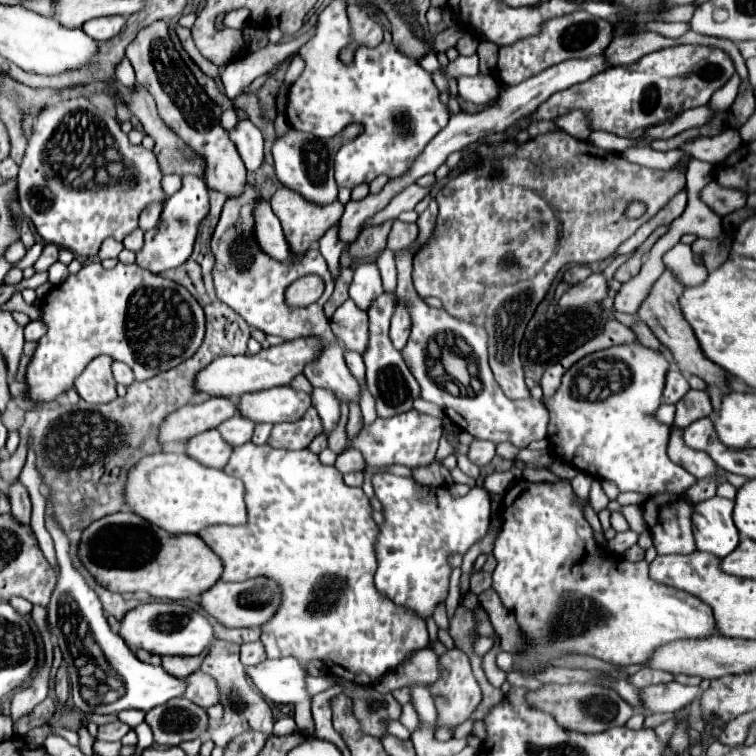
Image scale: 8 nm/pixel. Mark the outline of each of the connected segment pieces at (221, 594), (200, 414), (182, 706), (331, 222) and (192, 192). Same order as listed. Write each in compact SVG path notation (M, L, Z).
M254 578L236 584L216 582L216 586L200 594L200 606L226 628L252 628L262 626L262 622L276 612L276 606L280 606L280 590L276 590L276 584L268 582L266 578Z
M210 398L200 404L186 404L164 418L158 428L158 442L166 446L170 442L188 440L204 430L216 428L224 418L236 414L236 400L230 398Z
M174 698L146 714L146 724L154 732L154 744L178 746L184 740L200 738L208 730L208 714L186 698Z
M286 188L276 190L270 204L272 204L272 210L276 212L276 216L282 222L284 236L286 236L288 246L290 246L290 250L296 258L302 258L310 250L310 246L326 234L326 230L336 226L342 218L342 212L344 212L344 206L338 200L332 202L332 206L316 206L316 204L310 204L308 200L300 198L300 194L296 194L292 190L286 190Z
M184 176L182 178L182 190L176 192L174 196L170 196L164 202L164 210L160 216L160 224L146 232L144 236L144 248L136 254L136 264L140 268L146 268L154 274L168 270L168 268L176 268L180 264L184 264L194 248L196 236L198 236L198 228L200 222L208 216L210 212L210 200L208 200L208 186L202 178L196 176Z

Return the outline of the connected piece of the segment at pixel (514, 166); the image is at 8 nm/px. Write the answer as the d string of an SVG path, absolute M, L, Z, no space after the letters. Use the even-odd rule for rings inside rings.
M550 132L550 134L542 134L538 138L532 138L530 142L522 144L516 148L514 156L506 156L506 158L484 158L478 166L460 172L452 178L448 178L448 182L438 190L438 206L440 206L440 214L438 214L438 222L436 222L436 236L434 240L414 258L414 272L412 272L412 280L414 280L414 288L420 296L436 296L442 300L444 310L458 320L464 322L472 322L482 326L488 332L488 358L490 358L490 368L494 372L496 382L500 384L502 392L516 400L516 398L528 398L528 388L524 384L524 370L522 370L522 362L520 362L520 354L518 354L518 344L524 336L524 328L528 324L528 320L532 318L536 306L544 300L550 284L554 282L558 270L564 264L592 264L596 260L604 260L608 256L612 256L616 252L616 248L620 246L620 242L624 242L628 236L632 236L644 222L648 222L658 210L662 210L680 190L684 190L686 186L686 170L652 170L652 168L644 168L638 164L630 164L624 158L620 158L614 152L606 152L596 148L590 142L580 142L576 138L572 138L566 132ZM632 200L642 200L648 204L648 210L642 218L630 220L624 216L622 210L626 210L628 202Z

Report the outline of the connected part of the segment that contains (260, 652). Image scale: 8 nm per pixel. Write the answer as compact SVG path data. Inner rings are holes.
M256 640L256 642L248 642L248 644L242 644L240 660L242 660L244 666L256 666L256 664L264 662L264 660L266 660L264 644L262 644L260 640Z

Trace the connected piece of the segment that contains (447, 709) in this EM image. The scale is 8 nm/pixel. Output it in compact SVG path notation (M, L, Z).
M458 648L446 650L446 654L442 654L438 658L438 664L440 664L442 678L436 680L434 684L430 684L428 690L434 696L434 704L436 704L436 712L438 712L436 724L438 726L448 726L452 730L452 734L454 734L454 730L456 730L458 724L470 720L470 716L474 714L476 706L482 700L482 692L480 692L480 686L478 686L474 674L472 674L470 660L468 660L468 656L462 650L458 650Z

